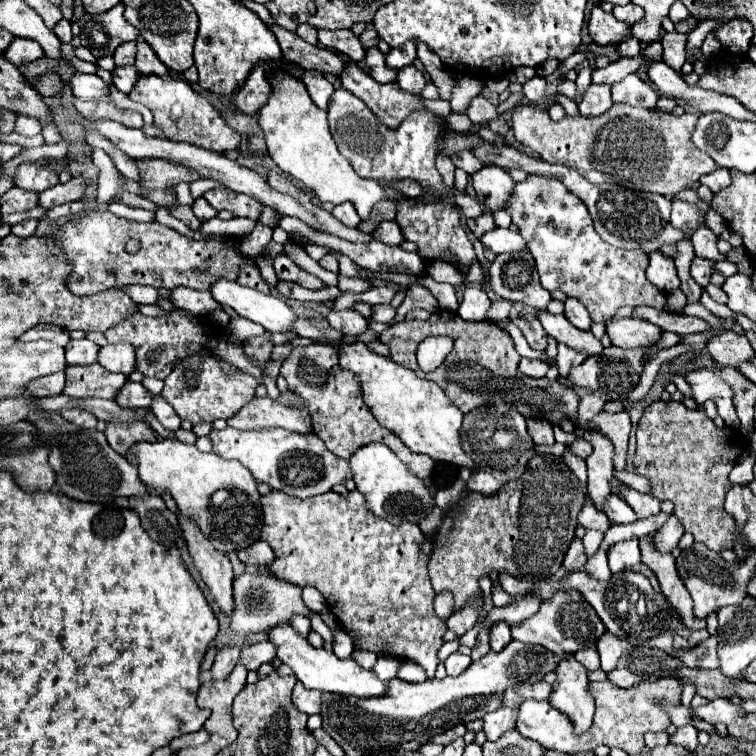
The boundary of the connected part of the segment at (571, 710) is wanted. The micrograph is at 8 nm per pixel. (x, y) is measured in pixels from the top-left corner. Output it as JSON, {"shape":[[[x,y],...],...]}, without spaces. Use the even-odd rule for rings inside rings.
{"shape":[[[574,656],[560,660],[556,668],[556,684],[552,700],[548,700],[556,710],[566,714],[574,724],[574,734],[584,734],[592,726],[594,698],[588,692],[588,672],[582,664],[576,664]]]}

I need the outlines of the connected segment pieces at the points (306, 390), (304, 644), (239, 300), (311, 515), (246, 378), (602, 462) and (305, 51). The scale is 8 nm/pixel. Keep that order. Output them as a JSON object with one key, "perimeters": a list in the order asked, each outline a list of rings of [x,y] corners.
{"perimeters":[[[[310,344],[310,346],[298,346],[290,352],[290,356],[282,364],[282,376],[288,382],[288,388],[296,394],[300,394],[310,410],[312,416],[312,426],[314,434],[318,434],[326,448],[334,452],[338,458],[350,458],[358,448],[370,444],[370,442],[380,442],[386,444],[408,468],[412,468],[414,474],[420,478],[428,478],[434,468],[434,460],[426,454],[416,454],[402,444],[402,440],[384,428],[370,408],[364,404],[362,398],[362,388],[360,388],[360,378],[352,374],[350,370],[344,370],[338,364],[338,350],[330,344]]],[[[290,624],[276,626],[268,632],[270,642],[278,646],[278,658],[292,668],[296,678],[310,690],[320,692],[332,692],[340,696],[356,696],[356,698],[380,698],[388,694],[388,686],[376,678],[372,670],[364,670],[354,658],[340,660],[334,656],[334,652],[326,652],[324,648],[312,648],[310,642],[300,636]]],[[[230,280],[214,282],[210,292],[216,302],[230,306],[236,314],[260,324],[268,332],[294,332],[292,326],[296,322],[296,312],[274,294],[264,294]]],[[[272,490],[262,496],[264,528],[262,540],[270,544],[276,558],[270,564],[270,572],[276,578],[282,578],[300,588],[312,586],[324,594],[330,612],[338,622],[348,630],[358,634],[360,646],[378,656],[398,656],[402,660],[412,660],[426,670],[426,676],[432,680],[438,658],[436,652],[442,646],[442,636],[446,624],[438,620],[434,612],[434,590],[428,576],[428,554],[420,552],[424,534],[416,524],[388,524],[380,520],[366,508],[366,500],[358,490],[352,490],[348,496],[336,492],[326,492],[308,500],[292,498],[284,492]]],[[[196,352],[176,364],[176,368],[164,380],[160,396],[176,410],[176,414],[182,420],[200,424],[200,422],[214,422],[218,418],[222,420],[232,418],[254,398],[256,386],[258,386],[256,376],[242,370],[226,372],[216,356],[208,352]]],[[[584,432],[584,440],[588,440],[594,452],[588,456],[588,494],[598,512],[604,512],[604,500],[612,494],[610,480],[614,478],[612,468],[612,444],[608,444],[606,436],[598,432]]],[[[268,24],[272,34],[278,38],[278,44],[284,52],[284,58],[306,68],[306,70],[318,70],[318,72],[328,72],[328,74],[340,74],[340,68],[344,68],[344,62],[334,50],[322,48],[322,46],[312,46],[304,42],[296,32],[284,30],[278,24]]]]}

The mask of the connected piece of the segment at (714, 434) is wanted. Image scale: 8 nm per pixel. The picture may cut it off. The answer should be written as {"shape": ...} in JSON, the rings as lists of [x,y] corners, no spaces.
{"shape":[[[662,400],[646,408],[636,440],[634,468],[636,474],[652,482],[650,494],[660,500],[672,500],[676,504],[674,516],[684,524],[684,530],[710,550],[732,548],[734,520],[724,512],[724,496],[732,488],[728,474],[746,448],[746,440],[740,434],[732,436],[732,428],[716,428],[702,410],[688,410],[680,402],[666,404]]]}

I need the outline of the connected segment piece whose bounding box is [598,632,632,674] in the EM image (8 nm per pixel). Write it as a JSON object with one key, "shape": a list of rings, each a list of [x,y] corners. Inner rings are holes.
{"shape":[[[606,632],[600,640],[598,640],[598,654],[600,654],[600,662],[602,662],[602,670],[608,674],[612,670],[616,670],[618,660],[622,658],[622,654],[628,654],[632,650],[632,644],[628,640],[620,640],[618,636],[612,636],[610,632]]]}

